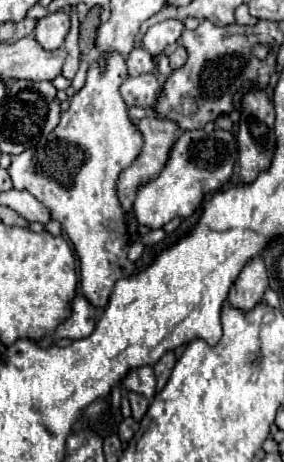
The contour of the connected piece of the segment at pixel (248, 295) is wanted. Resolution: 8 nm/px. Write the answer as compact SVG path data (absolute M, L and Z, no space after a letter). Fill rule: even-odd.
M252 257L244 265L240 275L236 277L236 281L230 289L230 295L228 295L228 303L232 307L250 311L250 307L254 307L256 303L262 301L262 295L266 289L268 289L266 267L260 257Z

